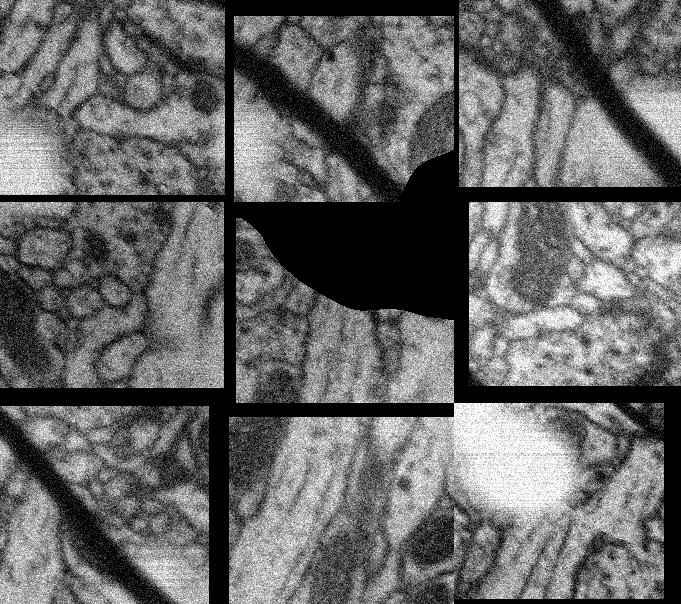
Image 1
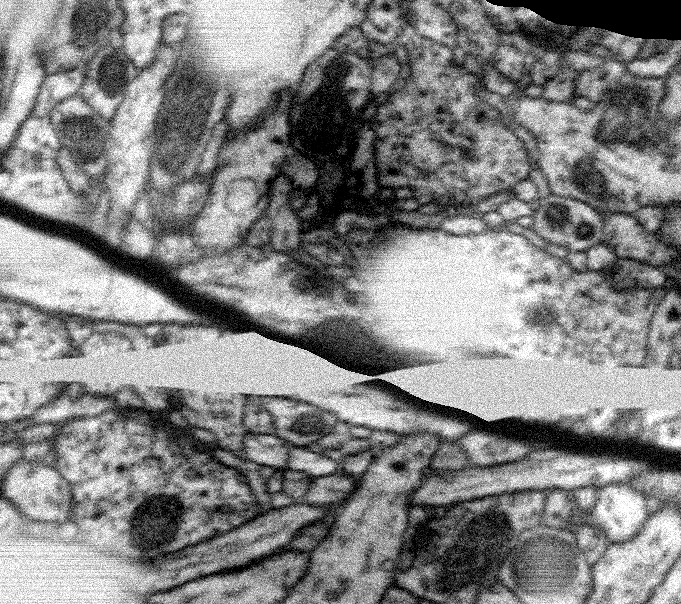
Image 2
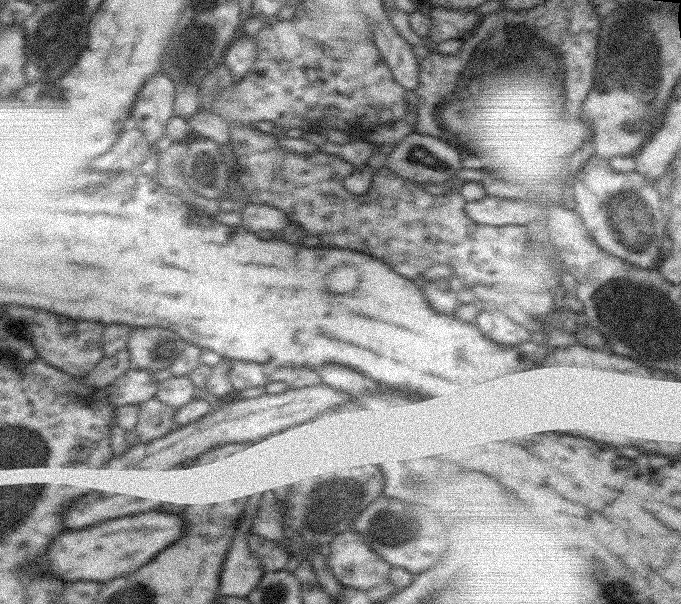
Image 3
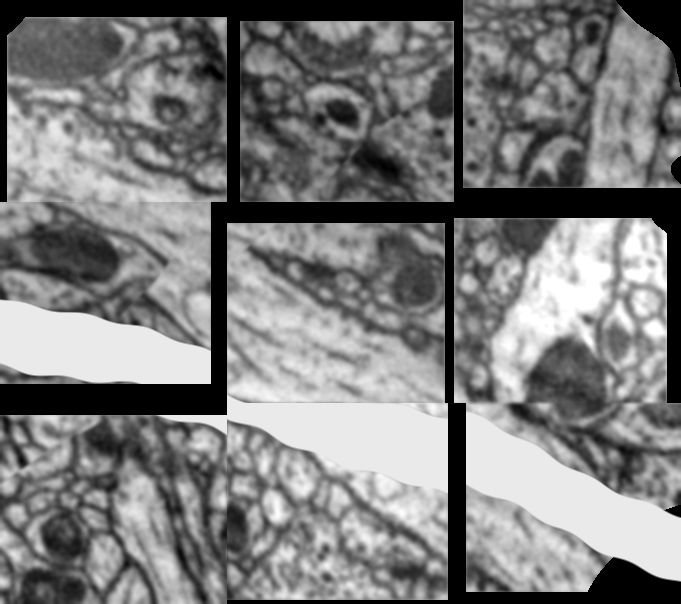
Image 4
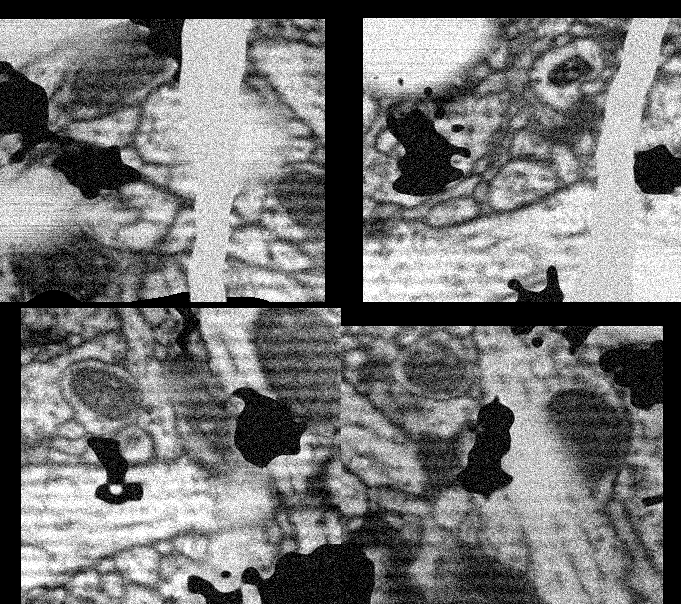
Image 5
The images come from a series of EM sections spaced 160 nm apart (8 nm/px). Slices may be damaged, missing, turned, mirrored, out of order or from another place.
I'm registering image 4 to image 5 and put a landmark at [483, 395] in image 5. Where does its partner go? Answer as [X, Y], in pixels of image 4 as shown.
[253, 576]

